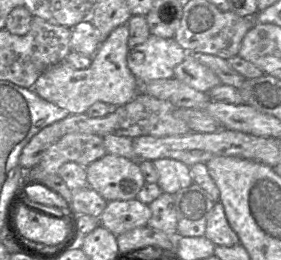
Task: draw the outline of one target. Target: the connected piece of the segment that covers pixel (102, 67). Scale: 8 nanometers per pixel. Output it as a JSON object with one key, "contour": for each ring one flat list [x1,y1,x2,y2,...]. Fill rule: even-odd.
{"contour":[[123,24,115,28,102,42,87,69,75,69,61,62,45,70,37,79,33,90,43,99,66,109,70,114,85,114,96,102,114,107,130,102,140,91,140,82,127,66,129,28]]}

